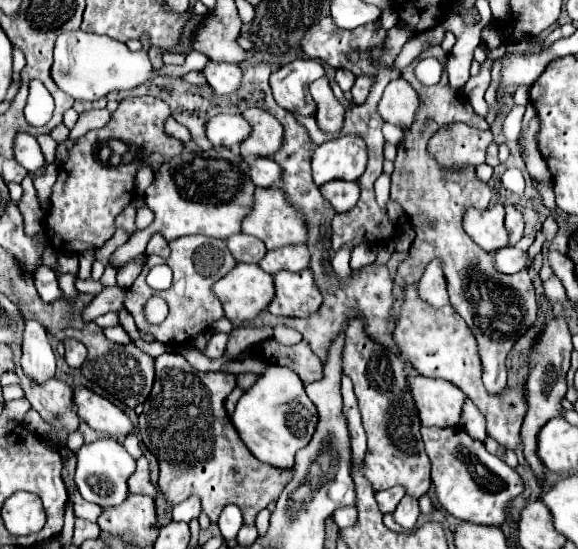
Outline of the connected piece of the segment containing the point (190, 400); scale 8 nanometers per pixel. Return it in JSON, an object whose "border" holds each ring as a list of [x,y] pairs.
{"border":[[[164,353],[164,355],[156,357],[156,379],[154,379],[154,387],[152,387],[148,399],[144,401],[144,411],[138,417],[138,429],[140,429],[140,437],[142,437],[144,445],[160,463],[158,487],[170,507],[196,495],[202,501],[202,511],[210,517],[212,523],[218,523],[222,509],[226,505],[234,503],[234,505],[242,507],[244,511],[248,511],[248,523],[254,525],[256,515],[270,501],[278,499],[282,489],[290,483],[290,477],[294,471],[260,463],[258,459],[254,459],[254,455],[248,451],[248,447],[244,447],[244,443],[238,437],[238,433],[226,413],[226,407],[224,407],[226,397],[236,387],[234,379],[236,379],[236,375],[194,371],[194,367],[190,367],[190,363],[182,355],[176,355],[176,353]]]}

